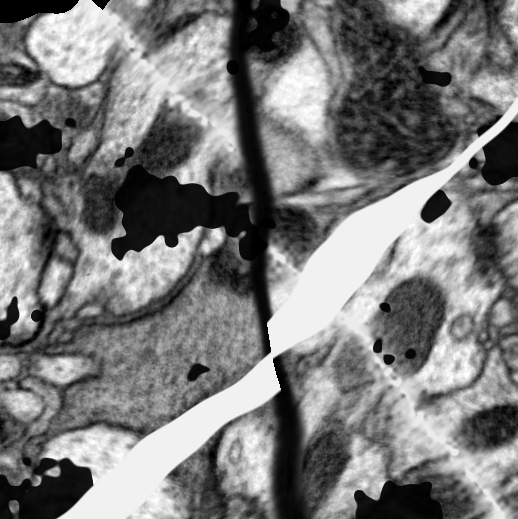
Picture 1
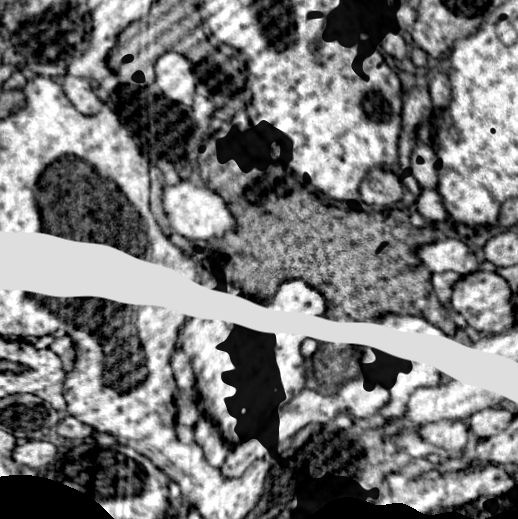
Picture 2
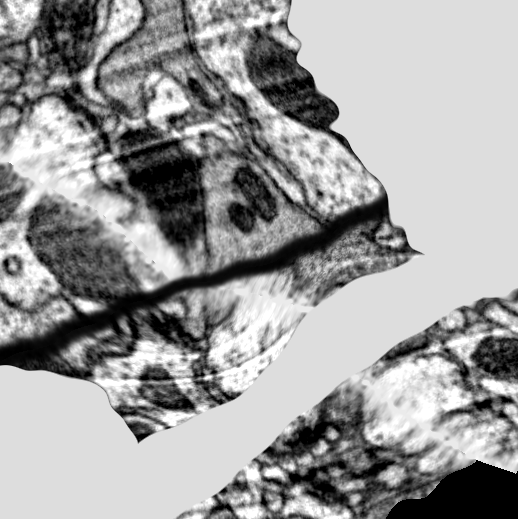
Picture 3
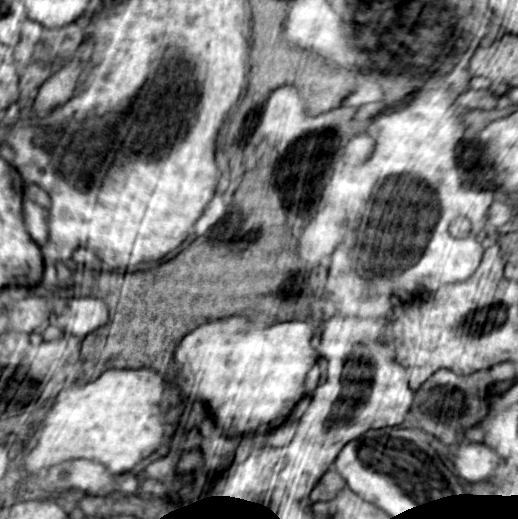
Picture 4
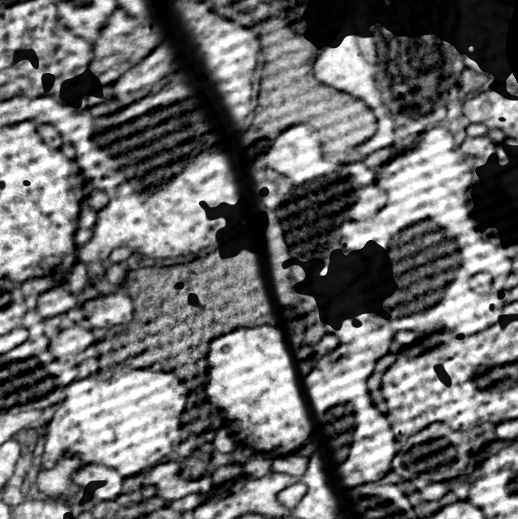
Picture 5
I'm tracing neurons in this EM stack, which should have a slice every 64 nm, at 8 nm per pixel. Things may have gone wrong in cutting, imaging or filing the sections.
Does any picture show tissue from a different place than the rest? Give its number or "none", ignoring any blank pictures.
none

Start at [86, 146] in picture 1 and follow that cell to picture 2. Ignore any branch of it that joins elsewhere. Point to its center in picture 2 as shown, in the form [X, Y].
[393, 43]

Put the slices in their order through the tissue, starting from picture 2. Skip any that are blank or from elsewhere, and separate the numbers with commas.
2, 1, 4, 5, 3

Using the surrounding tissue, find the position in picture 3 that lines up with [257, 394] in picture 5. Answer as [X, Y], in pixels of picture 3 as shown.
[268, 348]

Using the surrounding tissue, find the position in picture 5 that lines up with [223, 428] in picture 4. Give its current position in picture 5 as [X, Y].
[237, 442]

